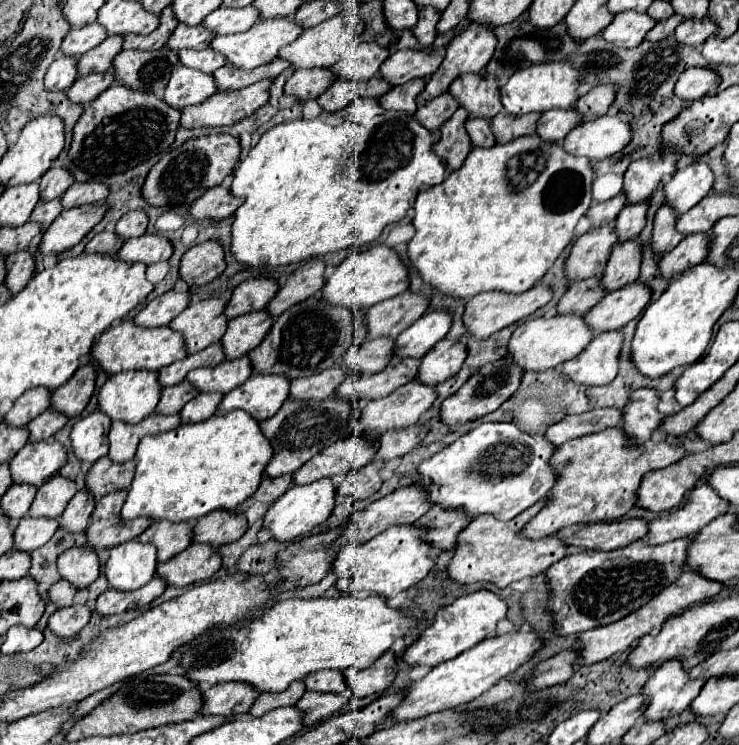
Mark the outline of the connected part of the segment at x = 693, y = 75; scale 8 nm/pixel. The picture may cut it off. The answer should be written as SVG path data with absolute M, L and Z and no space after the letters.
M689 68L679 76L675 94L685 102L693 102L697 98L703 98L709 90L717 90L719 82L721 78L709 68Z

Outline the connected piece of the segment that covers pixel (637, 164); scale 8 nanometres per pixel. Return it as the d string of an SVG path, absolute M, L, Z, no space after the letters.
M661 154L635 160L623 174L623 194L627 198L627 204L639 204L647 200L663 176L669 178L675 174L675 162L677 156Z

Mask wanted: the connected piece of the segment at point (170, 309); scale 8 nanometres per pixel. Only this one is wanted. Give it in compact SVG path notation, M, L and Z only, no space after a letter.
M165 292L163 296L151 300L143 310L137 312L133 318L133 324L141 328L157 328L167 326L181 310L185 310L189 304L187 292Z

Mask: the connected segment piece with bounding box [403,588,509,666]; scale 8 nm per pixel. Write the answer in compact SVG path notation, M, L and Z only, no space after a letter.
M483 588L475 594L469 594L469 596L461 596L453 604L449 604L447 608L441 608L435 614L433 624L421 634L421 638L415 644L411 644L405 650L403 660L411 666L417 666L417 664L437 666L441 662L447 662L447 660L459 656L461 652L473 648L475 644L479 644L489 634L493 634L497 628L497 622L507 618L507 610L509 610L507 602L487 588Z

